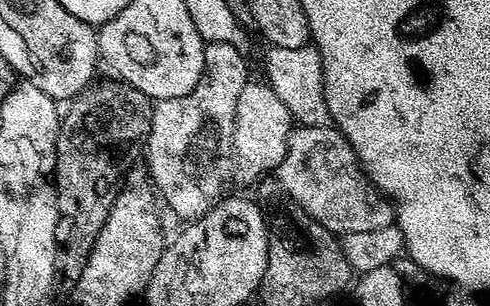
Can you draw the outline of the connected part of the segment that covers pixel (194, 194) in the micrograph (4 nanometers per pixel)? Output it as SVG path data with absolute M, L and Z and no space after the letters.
M210 42L207 43L206 51L204 54L204 63L206 65L206 73L202 79L202 84L197 86L192 93L182 96L181 98L173 98L171 100L160 100L155 103L154 106L154 118L152 133L150 141L146 146L146 162L148 158L148 170L152 173L152 178L156 181L155 189L160 189L159 197L165 198L168 201L168 206L176 214L181 214L182 217L188 218L184 220L195 220L197 218L203 218L218 202L225 197L226 191L224 191L224 185L228 182L228 173L232 170L232 162L228 157L233 157L234 154L234 143L238 138L238 111L240 108L240 97L242 92L250 81L250 75L248 75L248 62L243 58L241 47L231 46L230 44L222 44L221 42Z

